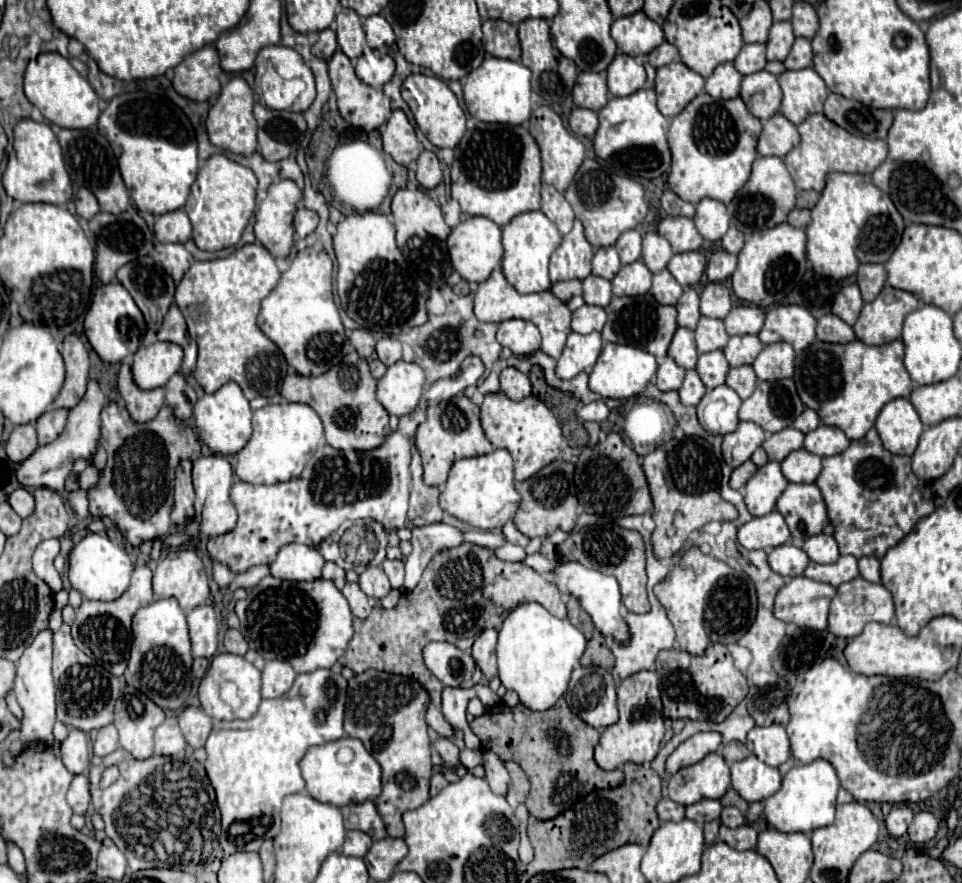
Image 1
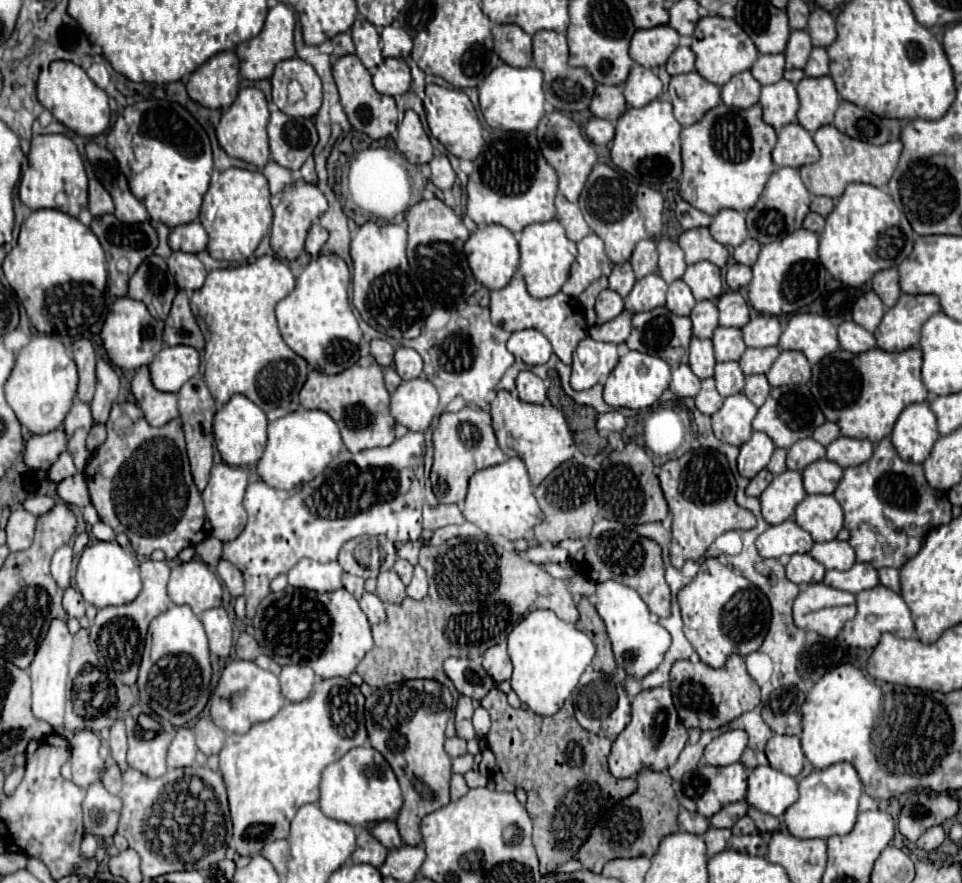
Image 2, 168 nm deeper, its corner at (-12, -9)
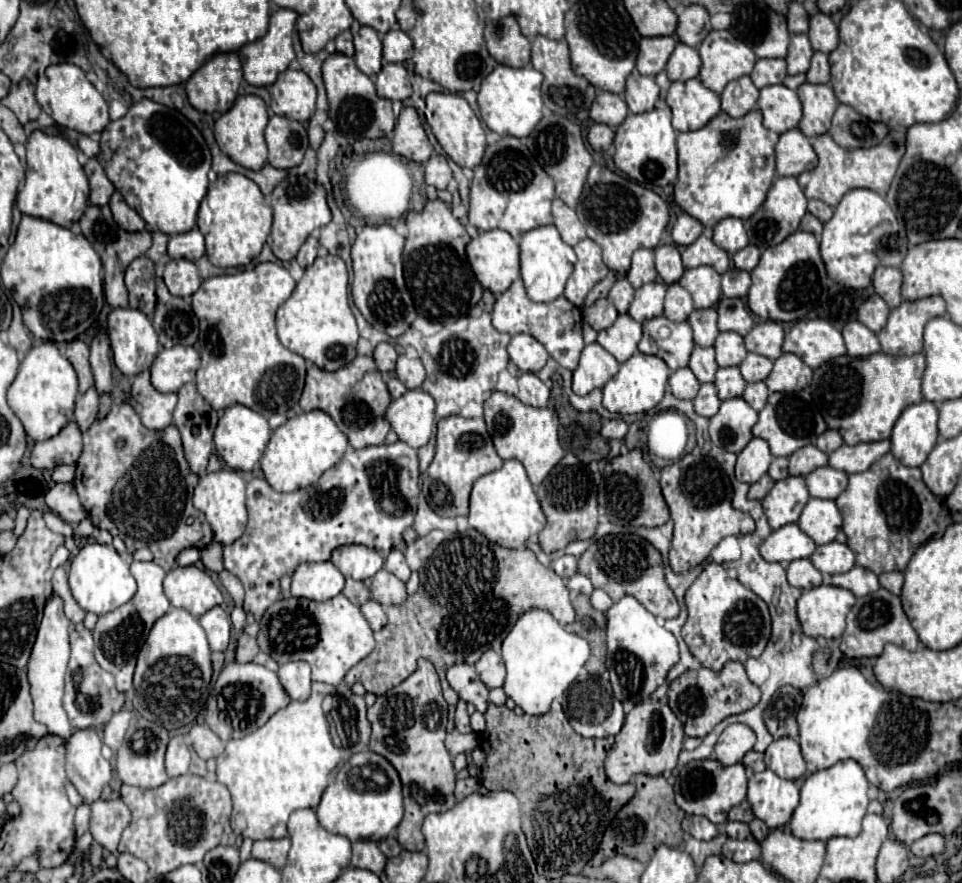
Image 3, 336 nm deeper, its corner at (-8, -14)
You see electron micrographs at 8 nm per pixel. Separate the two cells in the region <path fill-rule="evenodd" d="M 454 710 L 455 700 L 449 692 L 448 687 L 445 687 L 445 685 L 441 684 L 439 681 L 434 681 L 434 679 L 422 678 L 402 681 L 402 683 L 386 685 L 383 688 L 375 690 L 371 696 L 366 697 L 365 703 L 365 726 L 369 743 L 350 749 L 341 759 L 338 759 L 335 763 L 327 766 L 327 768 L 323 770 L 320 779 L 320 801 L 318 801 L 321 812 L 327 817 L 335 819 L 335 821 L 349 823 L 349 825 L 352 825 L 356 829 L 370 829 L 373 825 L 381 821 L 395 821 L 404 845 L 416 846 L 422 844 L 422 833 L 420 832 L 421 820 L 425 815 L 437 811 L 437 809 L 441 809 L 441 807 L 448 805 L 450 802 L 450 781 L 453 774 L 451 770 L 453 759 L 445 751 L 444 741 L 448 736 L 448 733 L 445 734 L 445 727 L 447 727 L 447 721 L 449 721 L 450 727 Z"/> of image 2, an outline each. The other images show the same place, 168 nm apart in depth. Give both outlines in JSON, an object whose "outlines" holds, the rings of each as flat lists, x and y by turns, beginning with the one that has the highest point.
{"outlines":[[[413,679,386,685,366,697,365,726,368,742,385,757,395,773,403,795,403,808,397,816,395,824,399,830,404,845,416,846,422,844,420,823,425,815,441,809,450,802,450,781,452,779,453,759,444,749,447,721,450,723,455,710,455,700,448,687,434,679]],[[370,743,350,749,323,770,318,804,321,812,335,821,344,821,356,829,370,829,381,821,396,821,403,802,393,768]]]}

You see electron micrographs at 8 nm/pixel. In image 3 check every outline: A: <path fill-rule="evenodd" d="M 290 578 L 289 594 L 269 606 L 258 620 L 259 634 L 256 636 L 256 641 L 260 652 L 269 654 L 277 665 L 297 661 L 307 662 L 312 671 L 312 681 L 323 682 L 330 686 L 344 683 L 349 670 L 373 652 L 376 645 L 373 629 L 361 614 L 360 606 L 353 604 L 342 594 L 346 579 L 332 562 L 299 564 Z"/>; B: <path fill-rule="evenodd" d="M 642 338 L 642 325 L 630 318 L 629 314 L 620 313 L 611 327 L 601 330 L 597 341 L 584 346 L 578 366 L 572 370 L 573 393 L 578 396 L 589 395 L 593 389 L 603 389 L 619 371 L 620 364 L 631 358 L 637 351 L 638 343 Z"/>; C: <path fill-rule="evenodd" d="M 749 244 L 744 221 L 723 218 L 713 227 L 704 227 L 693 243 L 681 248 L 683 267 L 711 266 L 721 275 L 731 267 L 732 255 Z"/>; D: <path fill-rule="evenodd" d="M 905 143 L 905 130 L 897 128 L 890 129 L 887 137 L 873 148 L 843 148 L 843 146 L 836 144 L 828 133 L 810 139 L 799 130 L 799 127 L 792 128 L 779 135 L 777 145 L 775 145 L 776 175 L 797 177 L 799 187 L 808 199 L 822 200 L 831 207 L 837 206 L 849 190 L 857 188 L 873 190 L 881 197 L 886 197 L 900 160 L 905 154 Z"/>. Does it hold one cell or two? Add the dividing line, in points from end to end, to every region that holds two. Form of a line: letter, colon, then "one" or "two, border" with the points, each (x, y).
A: two, border (341, 593), (337, 593), (324, 600), (288, 595)
B: two, border (596, 342), (602, 345), (616, 359), (619, 365)
C: two, border (712, 227), (712, 240), (730, 257)
D: two, border (810, 139), (810, 144), (817, 156), (817, 163), (814, 167), (804, 171), (797, 177)

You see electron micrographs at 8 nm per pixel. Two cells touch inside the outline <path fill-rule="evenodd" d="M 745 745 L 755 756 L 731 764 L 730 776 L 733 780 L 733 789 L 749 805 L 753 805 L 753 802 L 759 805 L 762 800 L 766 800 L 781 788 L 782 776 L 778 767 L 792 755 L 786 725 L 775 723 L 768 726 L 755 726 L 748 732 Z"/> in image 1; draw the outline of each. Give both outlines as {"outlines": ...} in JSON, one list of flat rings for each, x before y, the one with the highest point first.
{"outlines":[[[778,723,753,727,746,736,745,745,768,766,779,767,792,755,786,725]],[[757,756,733,762,730,776,733,780,733,789,749,805,753,805,753,802,759,805,762,800,779,791,782,784,778,767,768,766,758,760]]]}

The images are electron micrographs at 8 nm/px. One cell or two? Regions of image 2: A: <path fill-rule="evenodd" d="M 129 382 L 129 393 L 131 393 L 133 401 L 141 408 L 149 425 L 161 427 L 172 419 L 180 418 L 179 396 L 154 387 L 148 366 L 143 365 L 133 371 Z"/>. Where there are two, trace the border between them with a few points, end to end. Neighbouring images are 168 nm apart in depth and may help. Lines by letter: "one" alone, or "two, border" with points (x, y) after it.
A: one

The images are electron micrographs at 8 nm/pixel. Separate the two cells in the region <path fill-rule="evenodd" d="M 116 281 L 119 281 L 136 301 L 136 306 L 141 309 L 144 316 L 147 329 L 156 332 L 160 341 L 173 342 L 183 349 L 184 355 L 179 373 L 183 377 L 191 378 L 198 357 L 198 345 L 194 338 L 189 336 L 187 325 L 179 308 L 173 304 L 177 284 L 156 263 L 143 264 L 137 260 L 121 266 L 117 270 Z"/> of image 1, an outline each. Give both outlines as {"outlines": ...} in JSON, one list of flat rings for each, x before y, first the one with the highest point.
{"outlines":[[[132,261,117,270,119,281,141,309,146,327,159,332,169,307,174,303,176,283,167,273,156,265]],[[172,304,163,319,163,324,156,334,160,341,173,342,183,349,184,355,179,373,191,378,198,357,198,345,188,334,188,328,179,308]]]}

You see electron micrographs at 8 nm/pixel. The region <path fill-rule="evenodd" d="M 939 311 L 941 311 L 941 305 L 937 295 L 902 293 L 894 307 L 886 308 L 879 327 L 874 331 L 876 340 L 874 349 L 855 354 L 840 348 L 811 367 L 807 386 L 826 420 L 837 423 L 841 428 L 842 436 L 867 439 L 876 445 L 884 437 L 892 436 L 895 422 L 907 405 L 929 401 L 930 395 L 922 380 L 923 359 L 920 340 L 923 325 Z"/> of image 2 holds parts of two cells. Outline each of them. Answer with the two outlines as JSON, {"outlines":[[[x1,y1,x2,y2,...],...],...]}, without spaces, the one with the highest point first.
{"outlines":[[[902,293,894,307,886,308,879,327,874,331,876,346,890,352,905,351,905,349,920,346,923,325,939,311,941,311,941,305,937,295]],[[875,346,874,349,858,354,840,348,811,367,811,376,807,386,826,420,837,423,841,428,842,436,867,439,876,445,884,437,892,436,895,422,907,405,929,401,930,395,922,380,922,363,920,346,898,352,885,351]]]}

